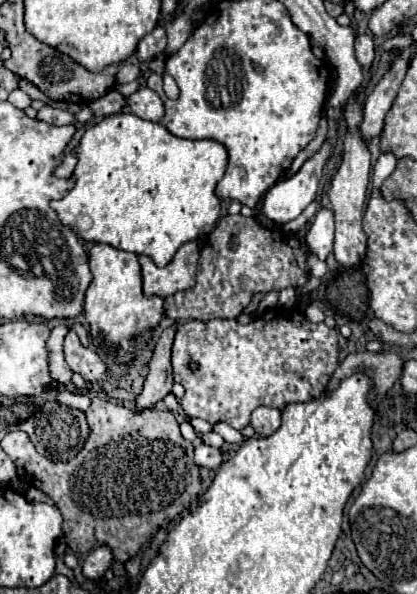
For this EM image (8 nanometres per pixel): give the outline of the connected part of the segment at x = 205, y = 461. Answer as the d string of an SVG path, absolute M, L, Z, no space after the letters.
M197 444L195 448L195 464L205 468L217 468L221 464L221 450L211 448L207 444Z

